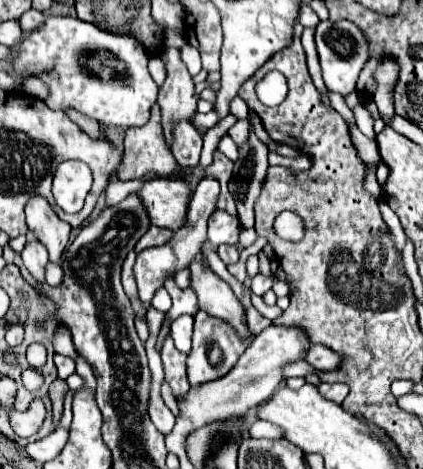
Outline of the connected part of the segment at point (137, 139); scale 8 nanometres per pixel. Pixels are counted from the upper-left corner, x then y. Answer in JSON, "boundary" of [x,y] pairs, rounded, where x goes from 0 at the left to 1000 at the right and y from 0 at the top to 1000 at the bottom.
{"boundary":[[[371,220],[357,228],[357,254],[348,267],[300,275],[291,343],[277,360],[277,382],[319,382],[319,369],[352,369],[362,309],[395,309],[381,271],[381,232]]]}

